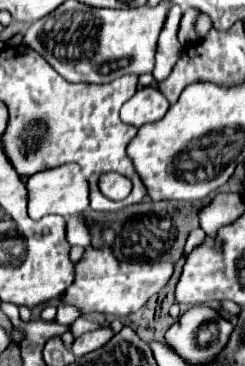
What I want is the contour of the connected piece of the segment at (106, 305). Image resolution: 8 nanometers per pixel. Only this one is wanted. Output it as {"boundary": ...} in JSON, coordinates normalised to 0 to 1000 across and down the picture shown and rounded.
{"boundary":[[[420,631],[420,669],[412,675],[347,675],[339,702],[322,719],[306,719],[306,768],[290,784],[273,784],[265,806],[249,811],[257,828],[298,833],[331,850],[331,861],[371,861],[371,855],[420,855],[420,861],[461,861],[461,866],[510,866],[551,850],[567,850],[600,817],[633,801],[649,801],[698,746],[706,746],[706,719],[494,719],[461,697],[453,675],[453,631]]]}

